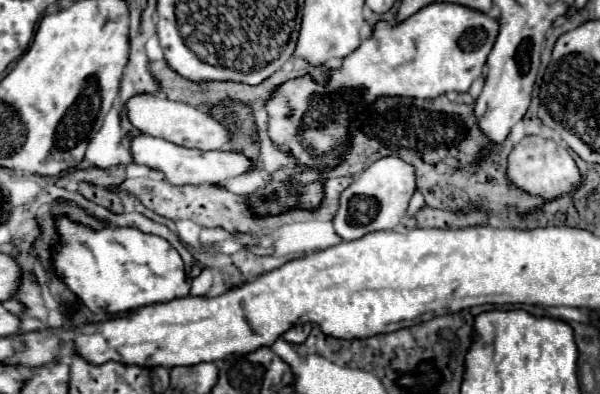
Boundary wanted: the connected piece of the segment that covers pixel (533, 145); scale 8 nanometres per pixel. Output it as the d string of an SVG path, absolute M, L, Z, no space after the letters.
M525 136L507 156L507 180L517 190L543 198L543 202L551 202L561 196L567 196L573 186L579 186L583 174L565 146L553 140L543 140L539 136Z

